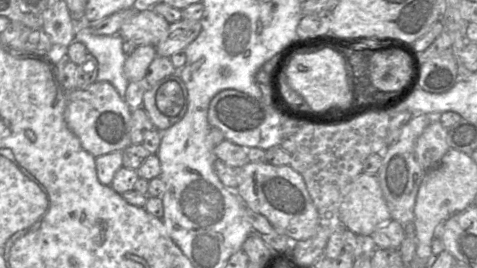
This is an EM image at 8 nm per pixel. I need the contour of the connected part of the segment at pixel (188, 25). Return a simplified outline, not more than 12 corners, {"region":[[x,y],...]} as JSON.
{"region":[[200,20],[171,23],[155,46],[170,58],[185,49],[200,32]]}

